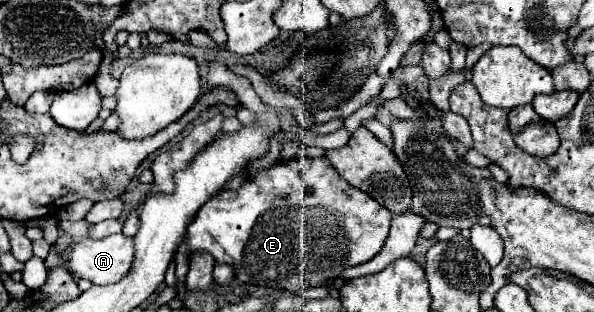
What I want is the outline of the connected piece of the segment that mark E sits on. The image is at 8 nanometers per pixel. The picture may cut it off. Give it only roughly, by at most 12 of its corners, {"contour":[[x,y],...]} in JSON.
{"contour":[[326,158],[208,200],[190,254],[300,292],[374,258],[394,214]]}

